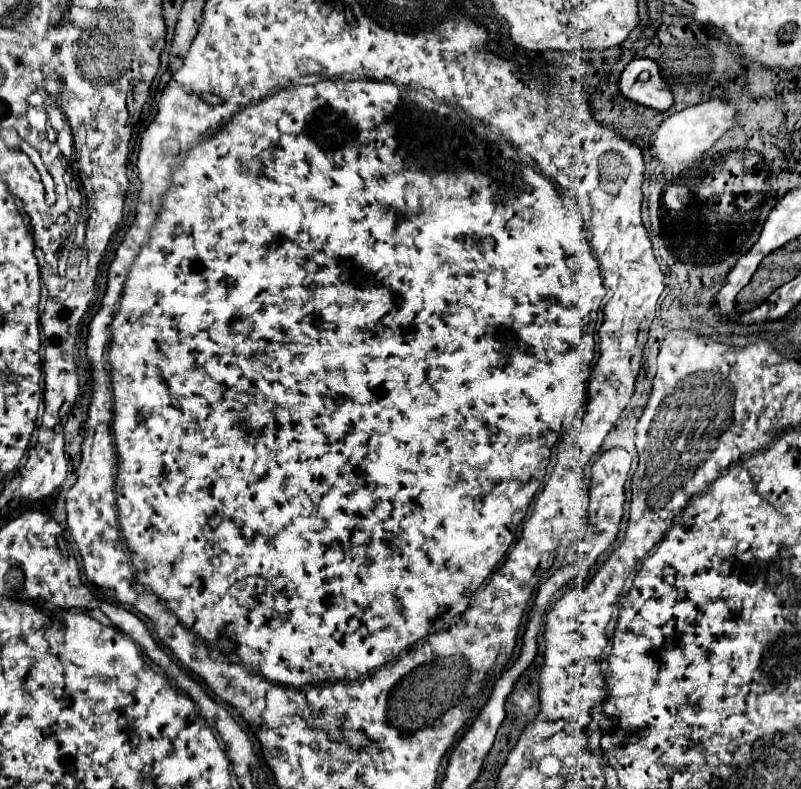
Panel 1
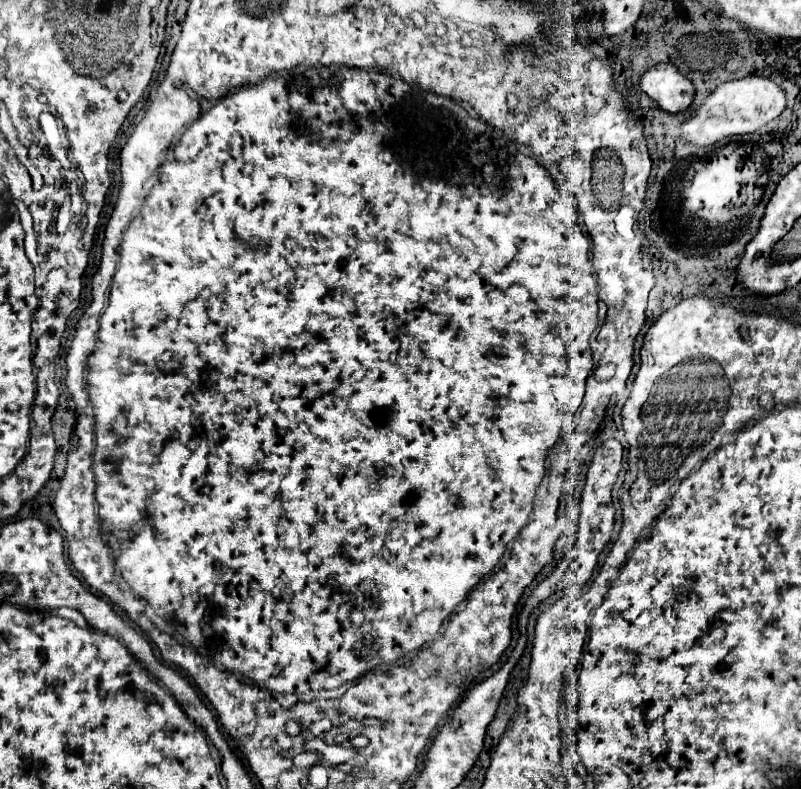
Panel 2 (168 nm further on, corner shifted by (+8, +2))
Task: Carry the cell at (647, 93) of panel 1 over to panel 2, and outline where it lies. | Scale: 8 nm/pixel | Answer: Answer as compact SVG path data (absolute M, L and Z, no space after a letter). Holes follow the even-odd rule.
M658 64L644 72L640 88L666 112L684 112L692 106L696 88L672 64Z

